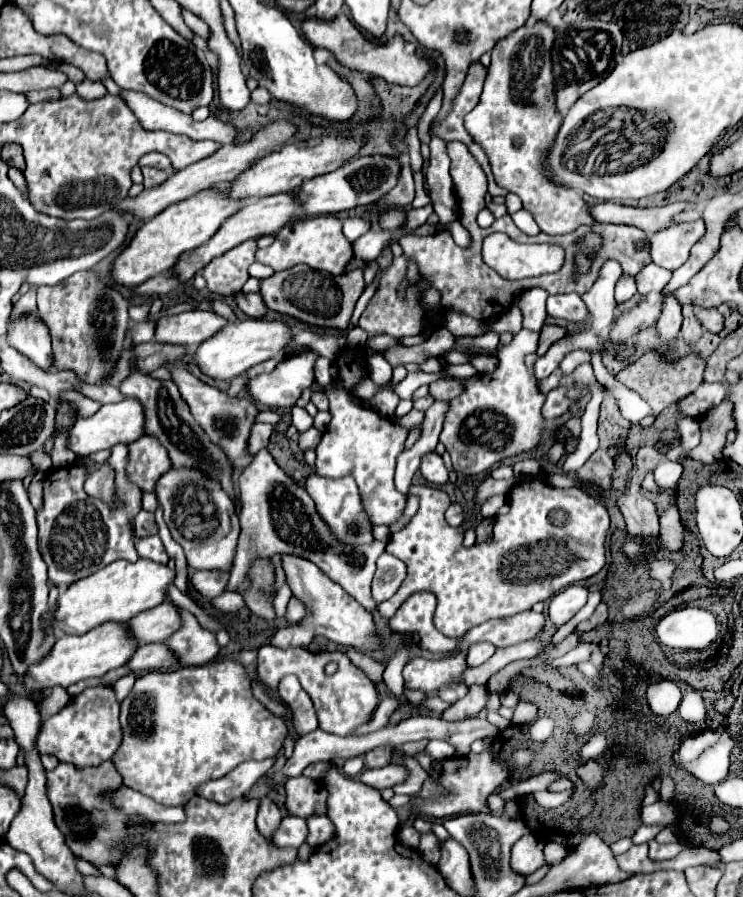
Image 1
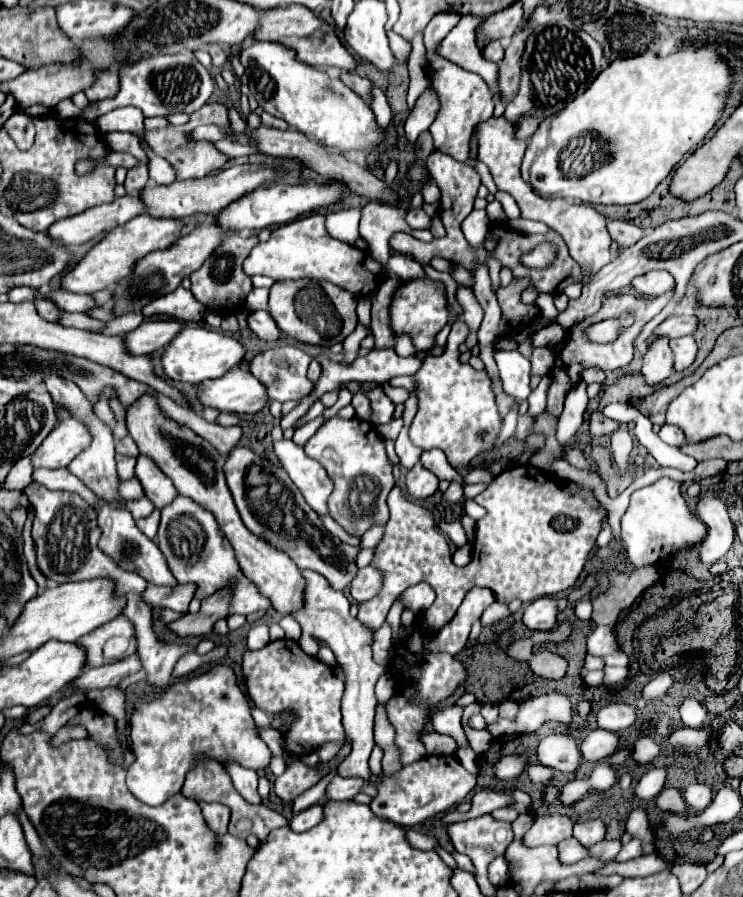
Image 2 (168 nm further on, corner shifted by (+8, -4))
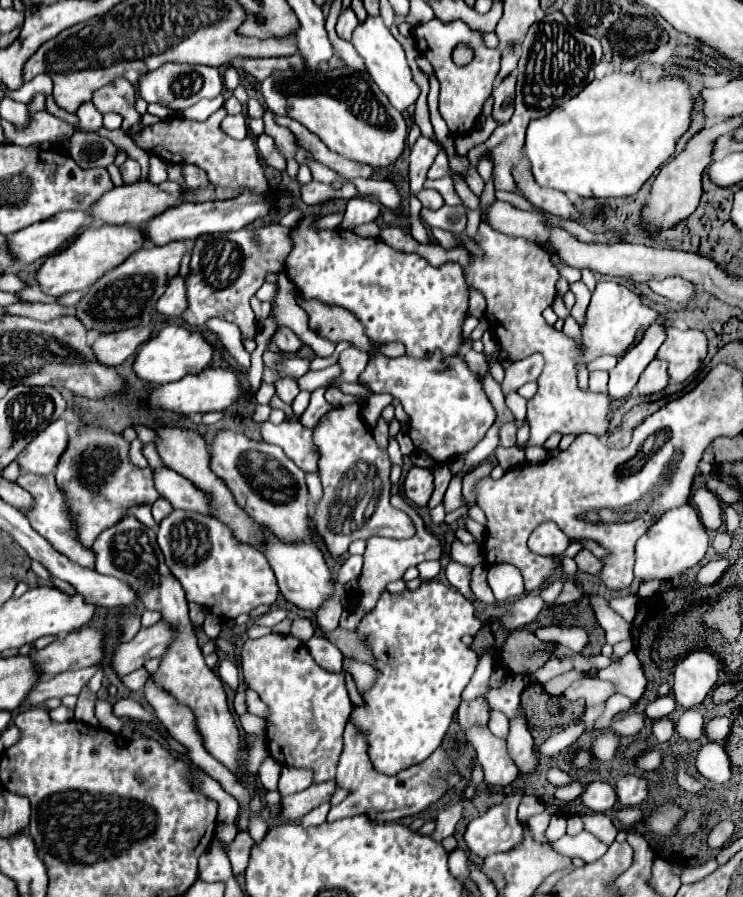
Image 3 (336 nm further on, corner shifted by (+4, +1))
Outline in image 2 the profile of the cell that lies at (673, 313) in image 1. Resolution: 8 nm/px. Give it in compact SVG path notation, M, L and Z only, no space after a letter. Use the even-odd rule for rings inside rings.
M665 337L657 339L643 355L643 369L641 369L647 385L663 383L673 373L673 351Z

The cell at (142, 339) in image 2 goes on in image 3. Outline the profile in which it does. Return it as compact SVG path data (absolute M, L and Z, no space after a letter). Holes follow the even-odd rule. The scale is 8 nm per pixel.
M129 328L121 332L101 334L91 348L95 350L95 356L99 360L117 366L123 364L129 356L133 356L137 348L151 338L151 332L151 328Z

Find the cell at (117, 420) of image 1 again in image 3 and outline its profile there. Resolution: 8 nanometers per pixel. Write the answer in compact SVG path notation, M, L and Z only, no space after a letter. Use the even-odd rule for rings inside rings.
M57 420L53 422L43 434L33 438L33 442L19 454L17 462L23 472L31 474L49 474L57 468L63 452L67 450L69 434L67 434L67 422Z

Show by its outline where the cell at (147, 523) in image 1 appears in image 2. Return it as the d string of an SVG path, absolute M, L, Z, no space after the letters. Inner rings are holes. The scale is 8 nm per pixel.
M153 509L153 513L145 519L139 519L137 521L137 527L149 537L149 539L155 539L157 535L157 527L159 527L159 509Z

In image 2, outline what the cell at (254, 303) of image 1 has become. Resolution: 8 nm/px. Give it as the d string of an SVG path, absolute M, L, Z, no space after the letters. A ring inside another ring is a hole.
M253 311L253 313L249 315L249 329L251 329L261 341L267 341L267 343L279 341L281 335L283 335L269 311Z

